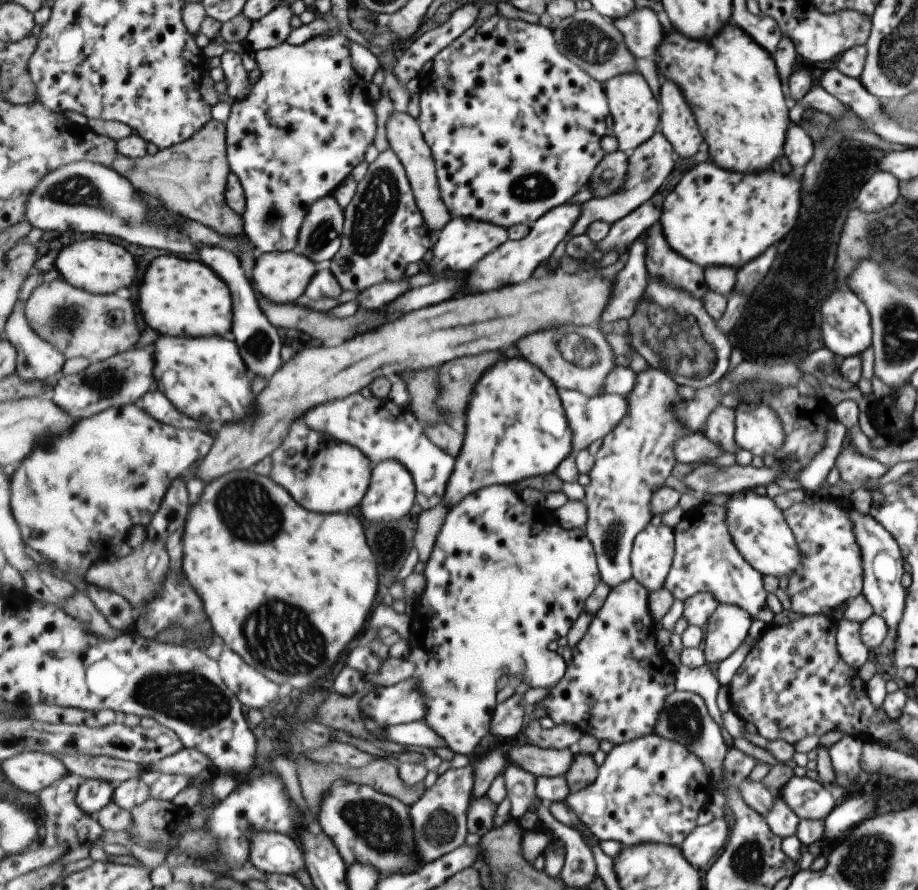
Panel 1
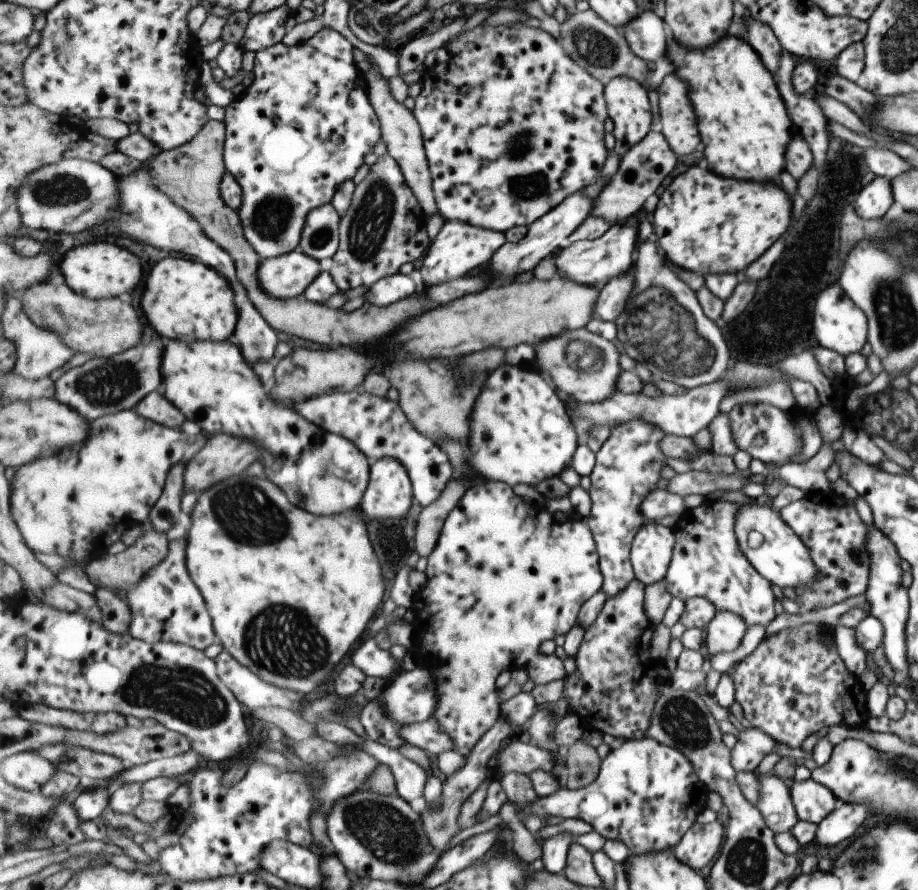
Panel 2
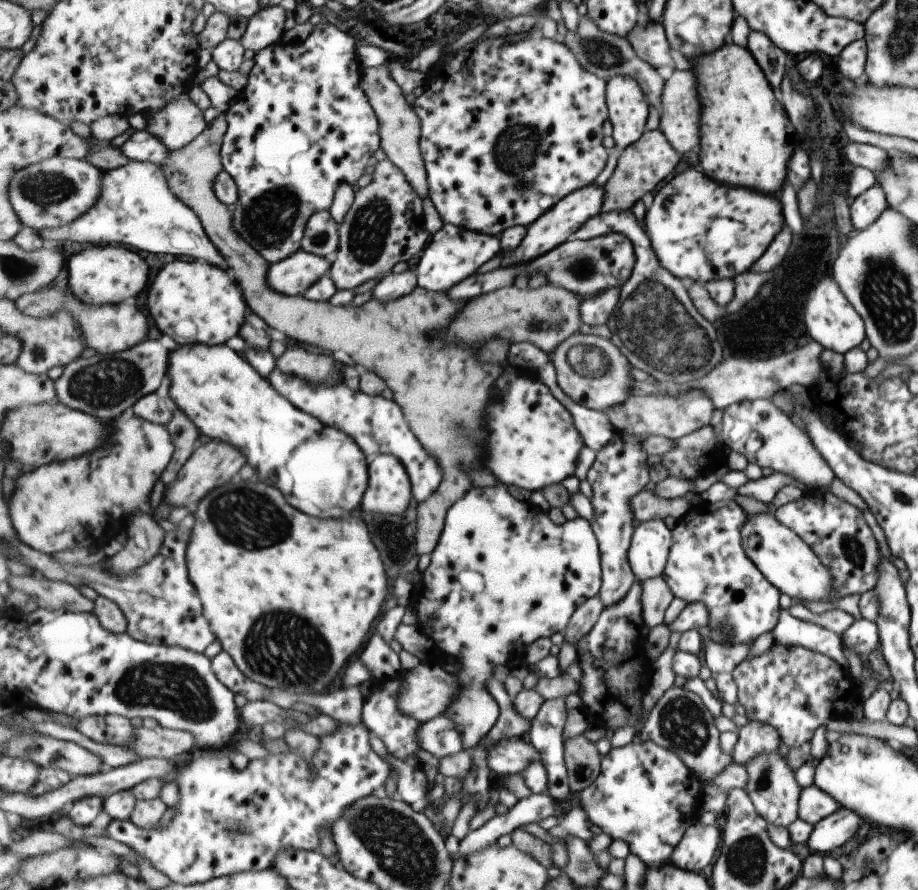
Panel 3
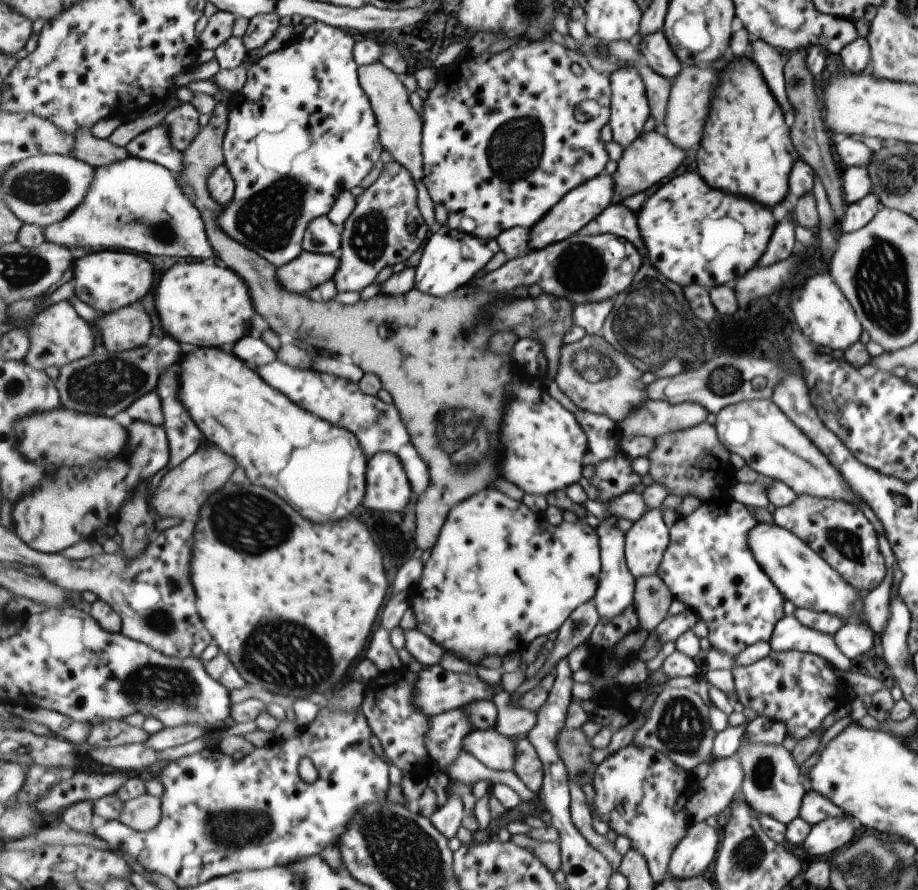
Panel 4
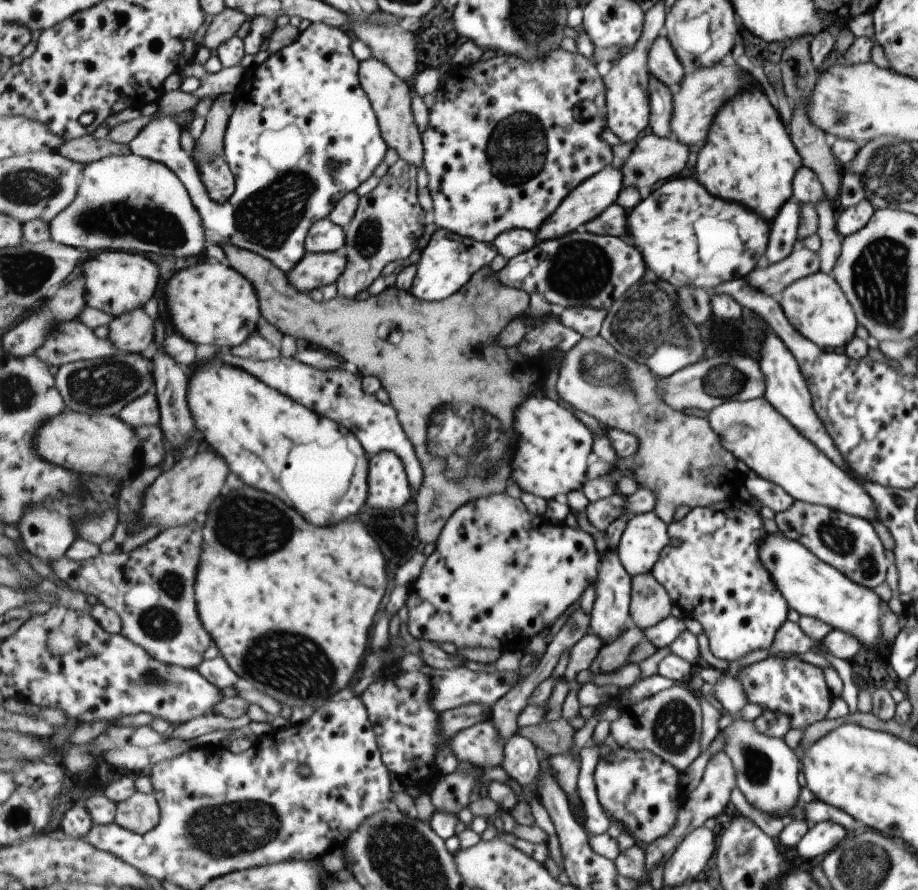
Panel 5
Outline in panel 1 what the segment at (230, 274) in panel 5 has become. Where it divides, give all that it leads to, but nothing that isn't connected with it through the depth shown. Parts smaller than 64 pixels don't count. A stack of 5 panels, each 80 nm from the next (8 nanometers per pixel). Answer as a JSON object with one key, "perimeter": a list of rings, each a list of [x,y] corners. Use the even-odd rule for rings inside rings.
{"perimeter":[[[161,256],[151,262],[143,276],[141,294],[143,296],[143,316],[147,324],[163,334],[171,336],[225,336],[233,326],[234,302],[231,300],[230,286],[203,262]]]}

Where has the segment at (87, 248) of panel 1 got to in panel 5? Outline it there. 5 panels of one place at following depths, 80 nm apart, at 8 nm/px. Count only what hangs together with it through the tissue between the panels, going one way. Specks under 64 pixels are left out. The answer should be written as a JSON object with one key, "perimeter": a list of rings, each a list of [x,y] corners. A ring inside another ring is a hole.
{"perimeter":[[[101,252],[93,260],[81,264],[87,305],[113,317],[141,308],[159,288],[159,268],[141,254]]]}

